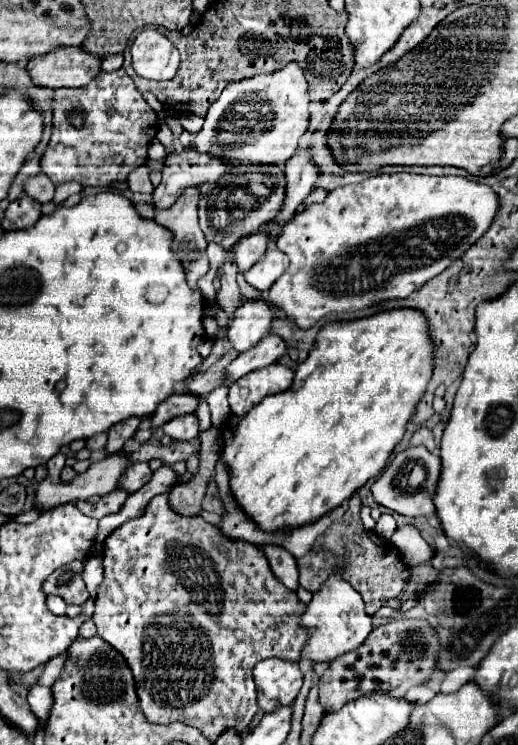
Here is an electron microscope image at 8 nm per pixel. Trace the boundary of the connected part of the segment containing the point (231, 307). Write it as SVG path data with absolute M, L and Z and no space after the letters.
M232 253L232 261L226 259L224 265L220 267L220 275L222 275L222 285L216 293L216 303L220 305L222 311L228 313L228 325L230 325L234 311L242 303L242 295L240 295L240 289L238 289L238 283L236 283L238 267L236 267L236 261L234 261L234 253Z

